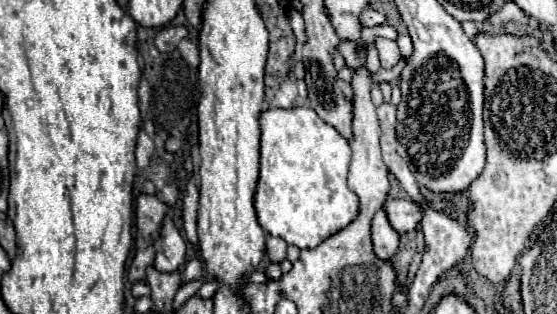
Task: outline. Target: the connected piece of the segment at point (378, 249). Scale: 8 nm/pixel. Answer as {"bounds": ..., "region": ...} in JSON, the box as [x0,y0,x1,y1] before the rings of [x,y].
{"bounds":[370,209,400,259],"region":[[[380,209],[374,219],[372,219],[372,227],[370,227],[370,233],[372,233],[372,247],[374,247],[374,253],[378,259],[392,259],[398,251],[398,241],[400,241],[400,235],[396,231],[392,231],[384,211]]]}

